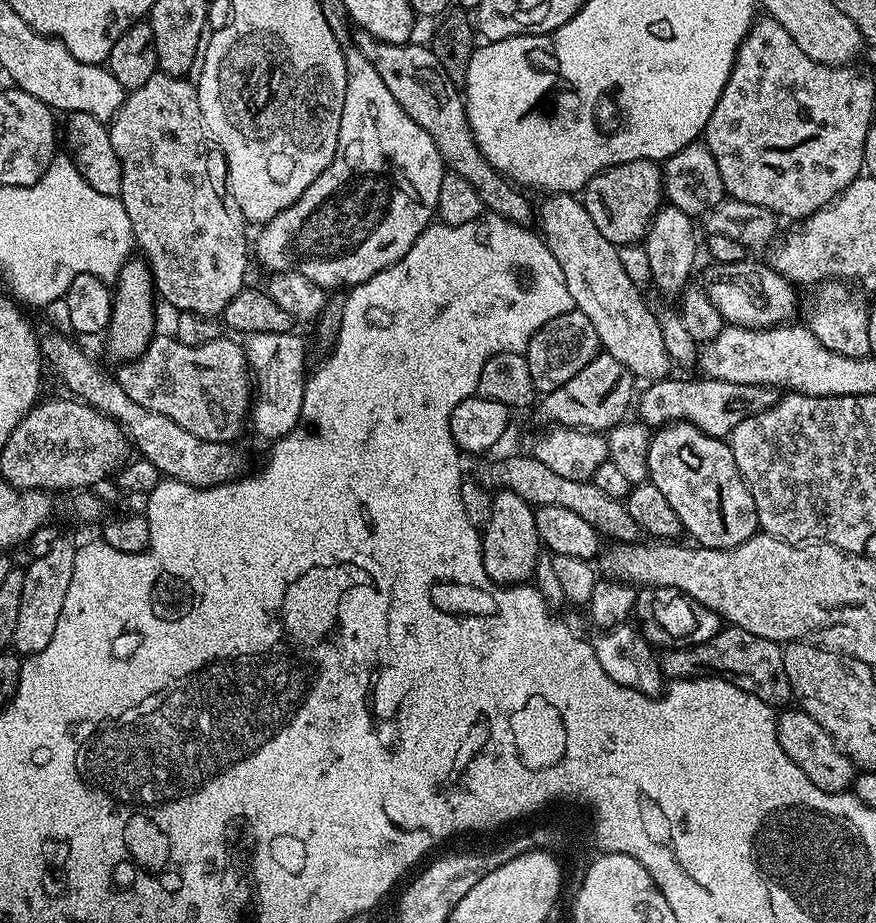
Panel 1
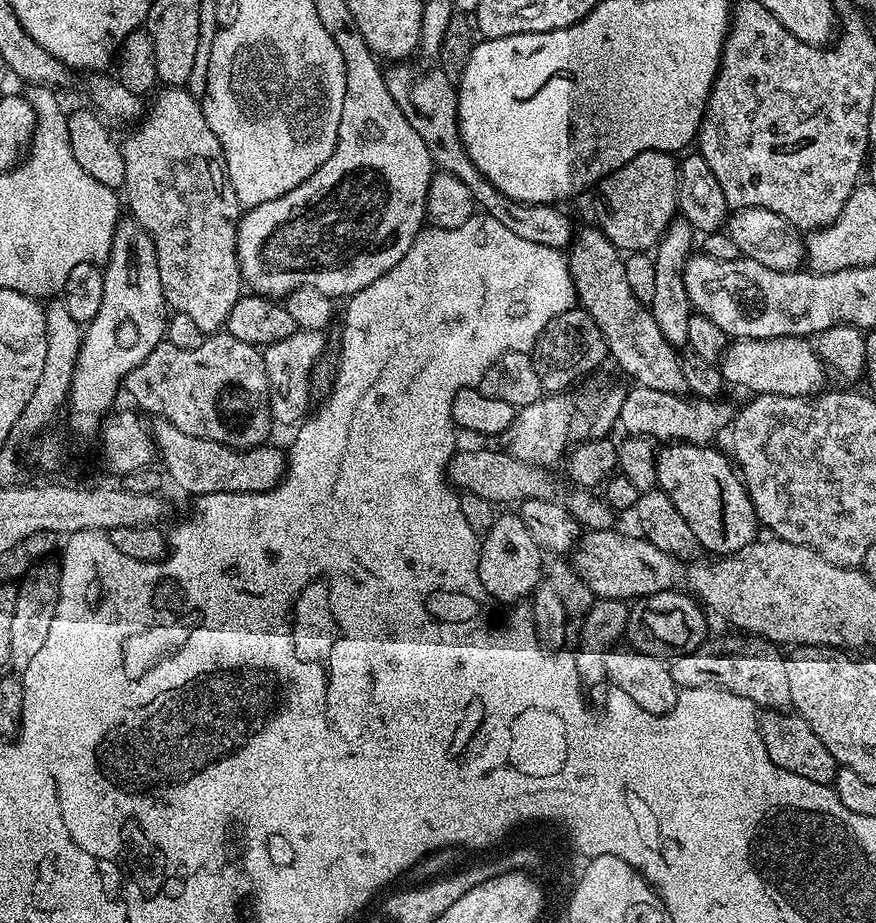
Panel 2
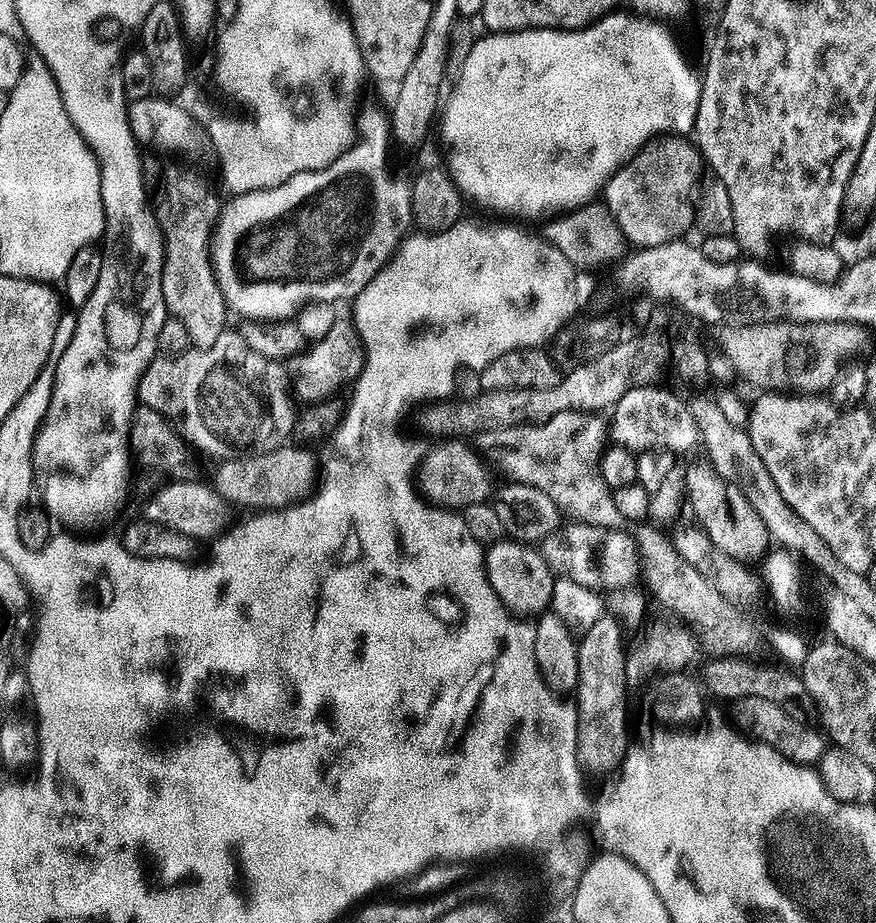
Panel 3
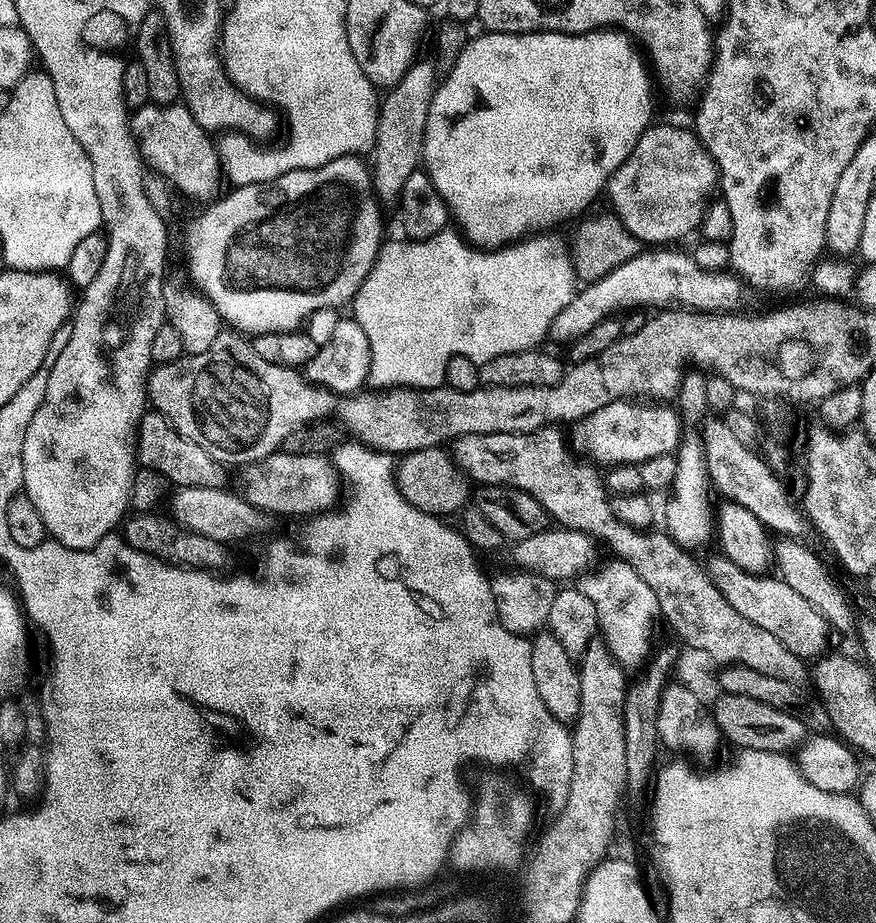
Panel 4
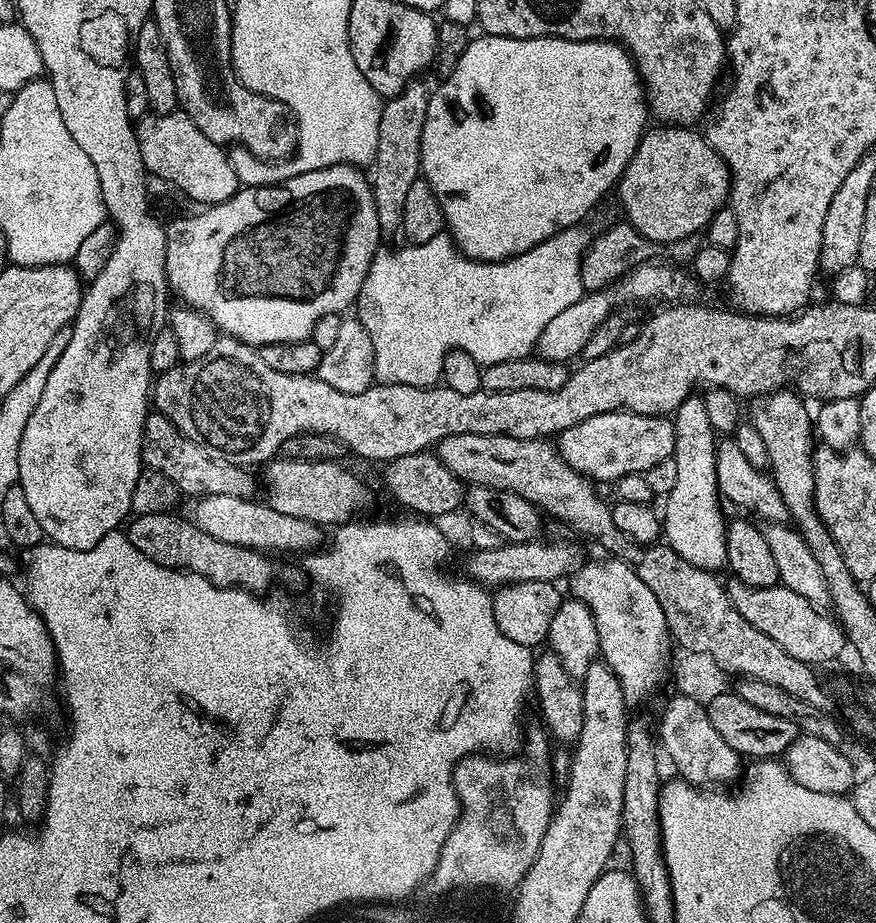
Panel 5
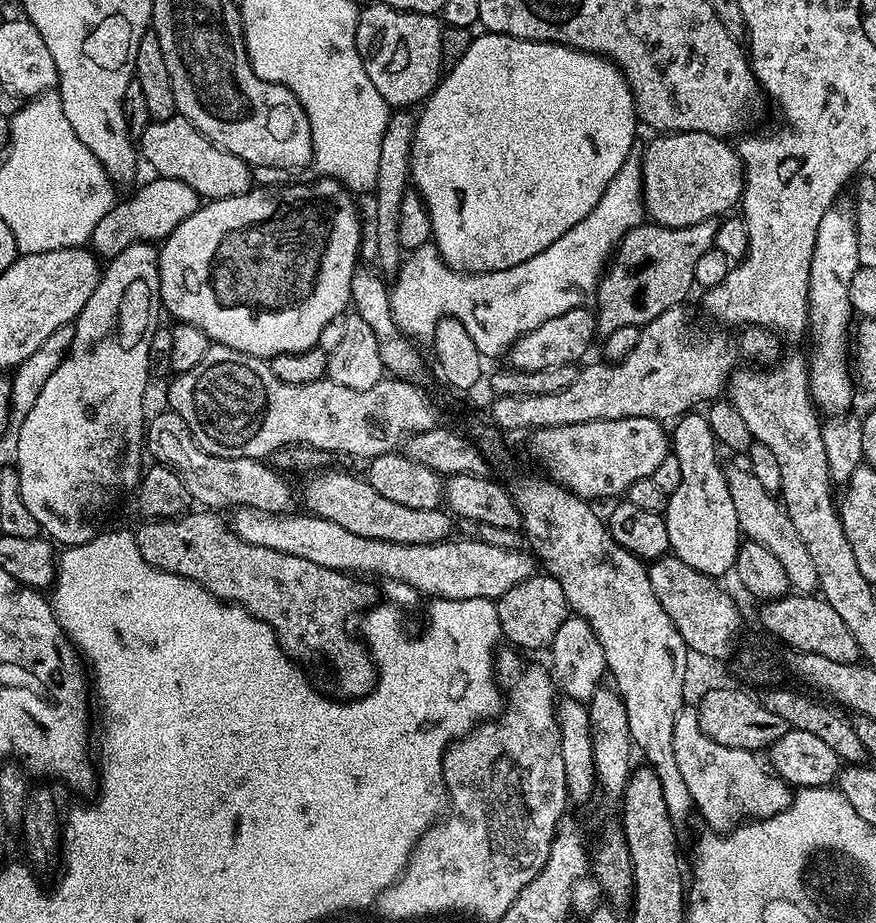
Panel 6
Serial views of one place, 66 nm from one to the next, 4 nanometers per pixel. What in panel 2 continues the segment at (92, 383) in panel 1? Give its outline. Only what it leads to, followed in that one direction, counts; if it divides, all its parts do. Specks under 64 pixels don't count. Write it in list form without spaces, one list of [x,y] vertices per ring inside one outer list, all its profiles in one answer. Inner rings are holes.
[[[159,418],[153,419],[150,424],[152,441],[156,444],[159,463],[166,473],[167,479],[172,480],[184,492],[189,492],[192,498],[219,492],[269,492],[275,488],[286,475],[286,456],[283,451],[271,448],[271,443],[259,444],[256,448],[231,448],[218,442],[210,442],[206,438],[194,438],[194,434],[182,434],[170,422]]]

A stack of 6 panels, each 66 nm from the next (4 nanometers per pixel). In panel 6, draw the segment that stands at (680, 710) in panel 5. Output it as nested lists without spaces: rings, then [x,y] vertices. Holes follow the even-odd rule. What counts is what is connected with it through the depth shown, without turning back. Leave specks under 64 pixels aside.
[[[685,706],[678,714],[674,722],[673,748],[675,761],[686,780],[693,805],[698,812],[700,808],[701,814],[716,827],[713,829],[731,829],[745,818],[777,816],[792,802],[793,789],[779,776],[755,768],[752,765],[753,753],[722,746],[707,736],[698,722],[695,707]]]

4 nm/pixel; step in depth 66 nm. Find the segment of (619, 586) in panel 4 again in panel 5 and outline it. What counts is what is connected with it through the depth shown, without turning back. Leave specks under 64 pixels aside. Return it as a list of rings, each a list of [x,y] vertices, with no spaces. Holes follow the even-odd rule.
[[[619,558],[604,559],[608,560],[581,563],[570,577],[571,595],[594,614],[600,639],[599,655],[618,678],[625,702],[636,706],[651,694],[652,685],[662,676],[662,667],[672,647],[671,632],[658,598],[638,578],[635,568]]]

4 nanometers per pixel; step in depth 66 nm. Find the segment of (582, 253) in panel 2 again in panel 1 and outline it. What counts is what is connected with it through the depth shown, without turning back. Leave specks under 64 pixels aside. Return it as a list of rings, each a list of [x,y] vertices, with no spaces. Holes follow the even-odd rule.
[[[549,193],[545,195],[539,208],[536,208],[536,218],[542,230],[542,238],[554,254],[555,261],[562,268],[563,278],[566,279],[566,288],[570,291],[573,305],[577,311],[586,314],[586,318],[593,323],[598,333],[601,349],[610,354],[629,369],[633,376],[646,382],[655,382],[669,375],[669,356],[666,345],[662,340],[662,328],[658,324],[656,312],[641,299],[639,285],[632,283],[623,269],[619,247],[612,244],[595,225],[586,210],[583,201],[573,193]]]

